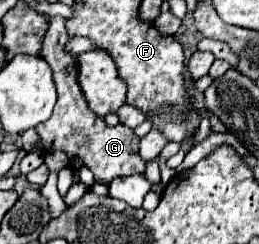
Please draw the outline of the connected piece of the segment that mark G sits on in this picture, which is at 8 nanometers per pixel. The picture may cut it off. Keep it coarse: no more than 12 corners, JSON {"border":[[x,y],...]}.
{"border":[[48,17],[42,57],[58,101],[36,127],[106,185],[144,173],[140,139],[84,105],[64,17]]}

